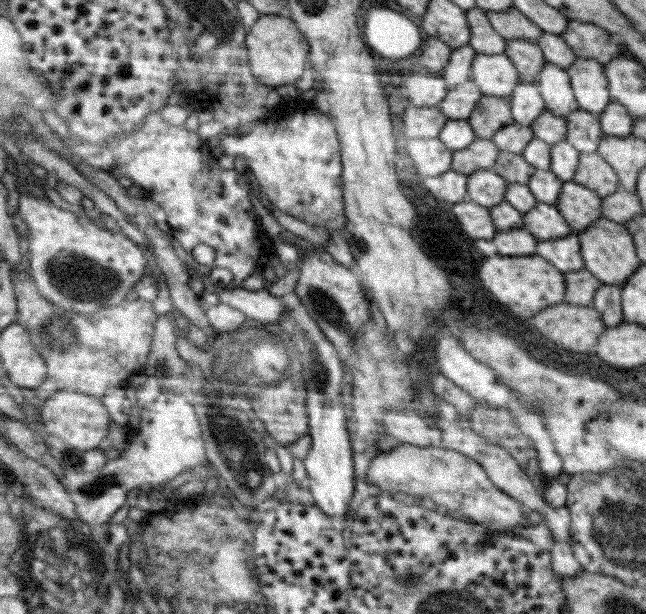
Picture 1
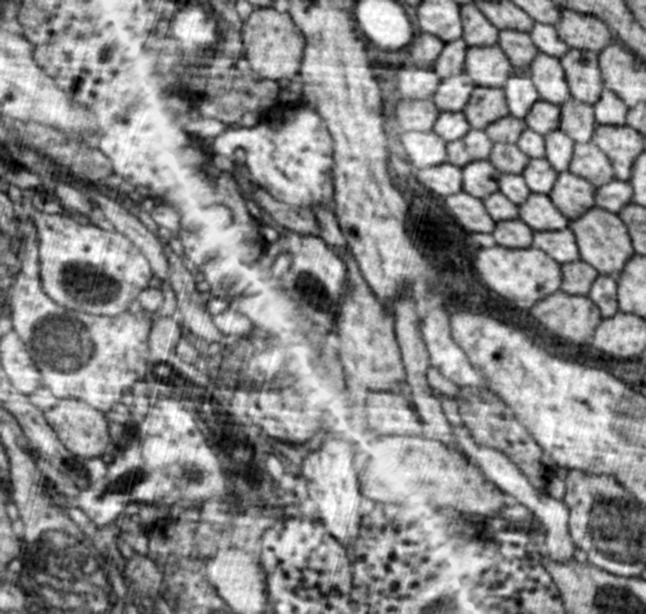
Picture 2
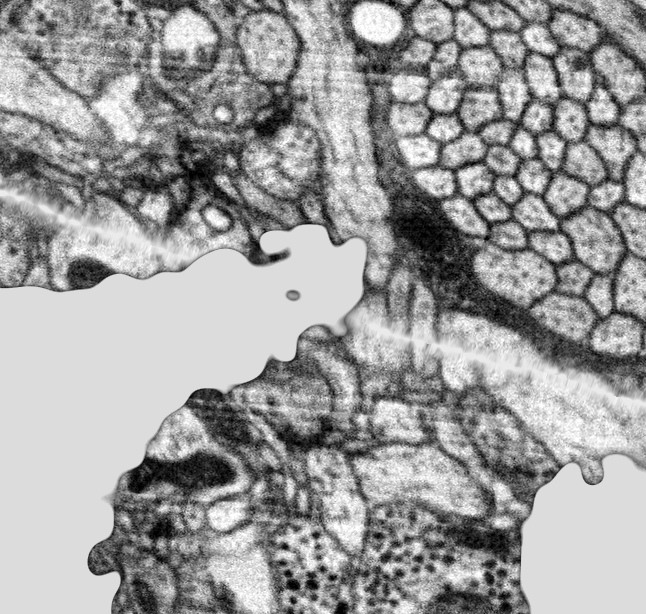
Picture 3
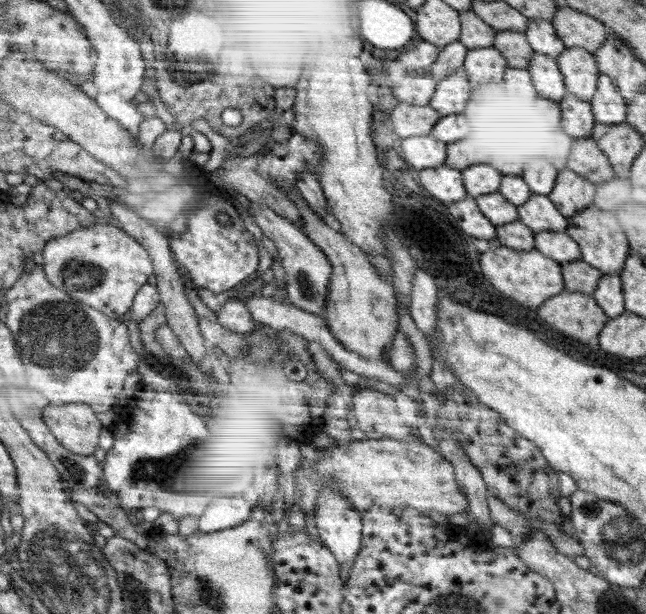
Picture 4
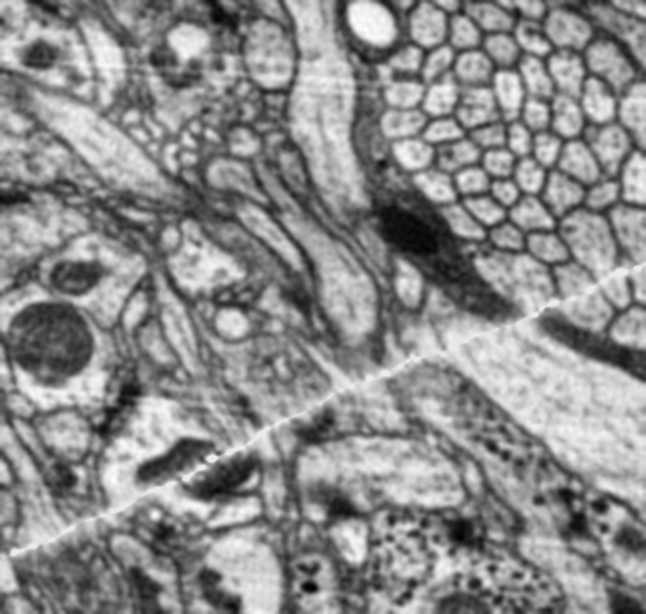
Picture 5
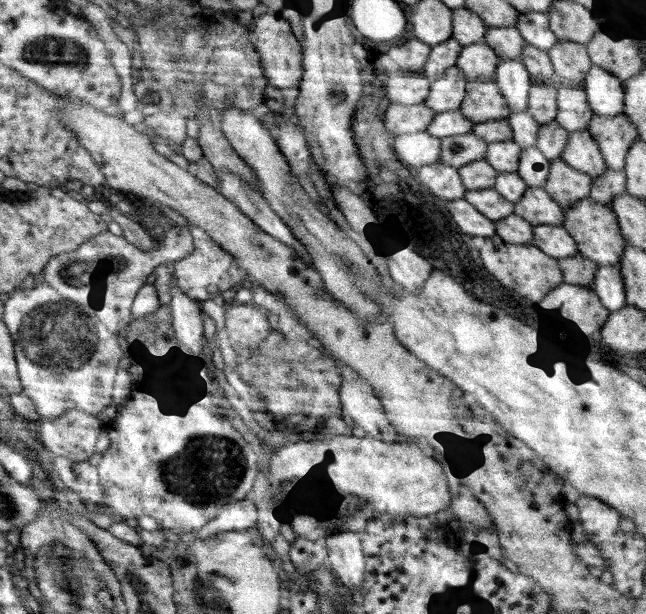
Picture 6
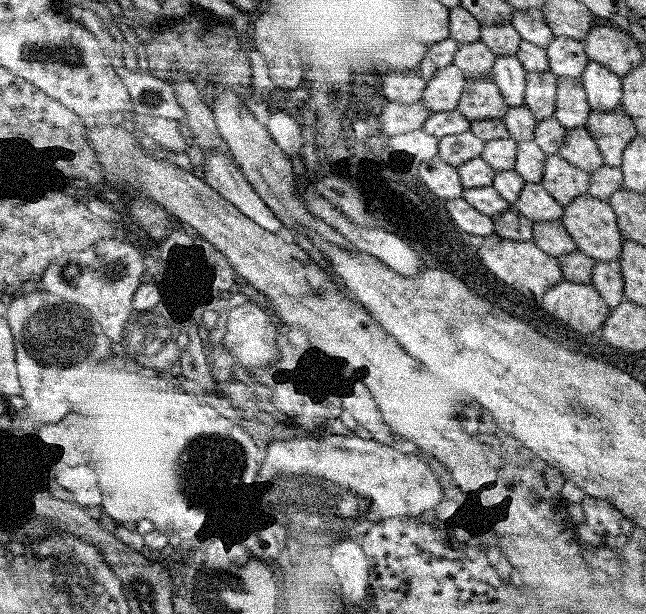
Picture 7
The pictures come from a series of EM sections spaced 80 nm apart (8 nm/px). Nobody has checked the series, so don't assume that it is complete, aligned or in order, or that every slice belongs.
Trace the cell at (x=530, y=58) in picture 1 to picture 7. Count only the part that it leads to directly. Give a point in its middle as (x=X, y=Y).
(x=504, y=40)

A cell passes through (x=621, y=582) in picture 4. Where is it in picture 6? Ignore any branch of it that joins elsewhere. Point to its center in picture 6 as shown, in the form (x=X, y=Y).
(x=626, y=553)

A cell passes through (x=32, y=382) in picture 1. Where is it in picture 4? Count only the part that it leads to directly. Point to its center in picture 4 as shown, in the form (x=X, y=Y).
(x=0, y=343)

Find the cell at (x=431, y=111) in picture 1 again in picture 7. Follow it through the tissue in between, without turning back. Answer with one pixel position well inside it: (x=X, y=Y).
(x=399, y=119)

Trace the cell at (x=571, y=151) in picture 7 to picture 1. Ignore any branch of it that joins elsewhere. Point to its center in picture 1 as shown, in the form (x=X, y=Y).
(x=593, y=171)

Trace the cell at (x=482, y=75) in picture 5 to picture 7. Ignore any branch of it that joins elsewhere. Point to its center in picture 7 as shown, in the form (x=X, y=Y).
(x=476, y=59)

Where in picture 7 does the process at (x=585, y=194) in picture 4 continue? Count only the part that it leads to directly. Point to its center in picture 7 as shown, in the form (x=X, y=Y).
(x=566, y=181)

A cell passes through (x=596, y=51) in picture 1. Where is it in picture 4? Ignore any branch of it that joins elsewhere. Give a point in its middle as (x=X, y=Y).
(x=577, y=29)

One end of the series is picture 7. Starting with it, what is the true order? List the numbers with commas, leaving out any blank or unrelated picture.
7, 6, 5, 4, 3, 2, 1

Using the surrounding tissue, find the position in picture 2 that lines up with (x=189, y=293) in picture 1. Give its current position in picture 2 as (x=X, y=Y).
(x=193, y=299)

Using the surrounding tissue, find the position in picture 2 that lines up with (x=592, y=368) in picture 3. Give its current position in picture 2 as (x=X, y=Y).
(x=597, y=362)

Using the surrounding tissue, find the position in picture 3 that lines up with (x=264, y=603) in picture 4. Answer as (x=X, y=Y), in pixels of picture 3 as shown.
(x=272, y=606)

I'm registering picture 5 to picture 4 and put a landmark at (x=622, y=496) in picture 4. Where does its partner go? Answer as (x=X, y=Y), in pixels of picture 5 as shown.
(x=630, y=492)

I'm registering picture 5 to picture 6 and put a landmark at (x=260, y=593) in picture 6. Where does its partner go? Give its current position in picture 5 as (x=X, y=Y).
(x=268, y=589)

